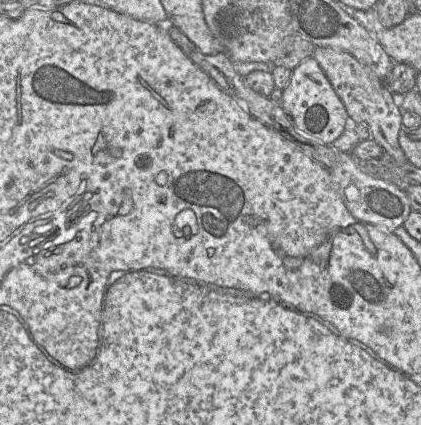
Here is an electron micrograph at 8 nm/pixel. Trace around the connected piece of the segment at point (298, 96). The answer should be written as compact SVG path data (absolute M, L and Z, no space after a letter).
M313 56L292 69L290 80L282 91L281 106L303 135L331 145L347 128L349 116L346 108Z

